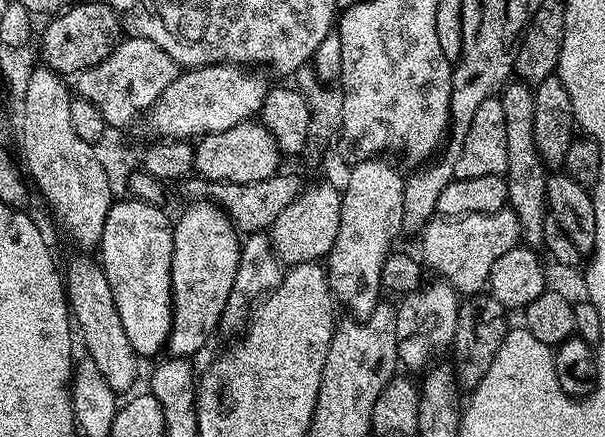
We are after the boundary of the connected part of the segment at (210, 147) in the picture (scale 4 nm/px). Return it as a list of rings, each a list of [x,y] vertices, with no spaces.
[[[254,119],[243,121],[237,126],[229,126],[229,130],[210,132],[195,144],[196,173],[204,176],[204,181],[217,184],[244,184],[245,182],[261,182],[280,171],[281,153],[273,134],[262,122]]]

